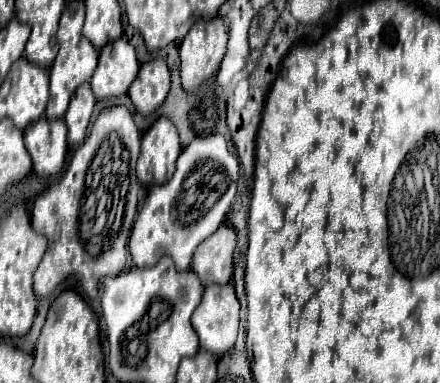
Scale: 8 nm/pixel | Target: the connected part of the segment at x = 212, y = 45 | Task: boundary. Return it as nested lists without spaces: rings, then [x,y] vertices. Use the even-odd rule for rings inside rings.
[[[223,18],[199,20],[179,46],[181,82],[185,92],[193,92],[211,78],[227,50],[227,26]]]

